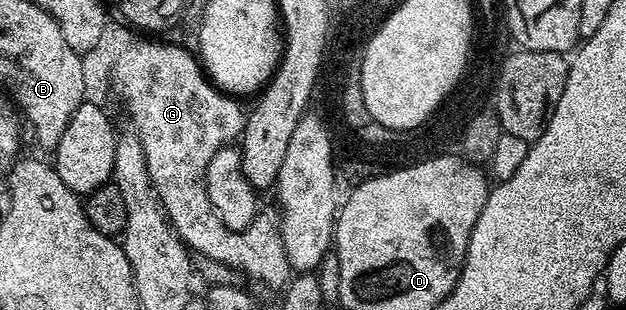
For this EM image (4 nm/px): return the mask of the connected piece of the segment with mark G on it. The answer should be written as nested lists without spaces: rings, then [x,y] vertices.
[[[156,39],[150,45],[132,49],[117,65],[114,83],[119,86],[119,90],[115,96],[124,100],[124,105],[132,116],[132,129],[141,141],[149,175],[159,191],[165,213],[182,242],[190,246],[193,252],[198,251],[200,257],[214,259],[242,273],[244,271],[258,282],[279,290],[288,283],[292,275],[280,230],[248,227],[242,232],[230,231],[222,223],[222,219],[218,218],[206,193],[206,169],[221,148],[235,142],[243,134],[246,113],[243,108],[240,110],[241,102],[235,96],[229,96],[216,88],[206,76],[201,62],[193,54],[192,57],[176,45],[162,45]]]

